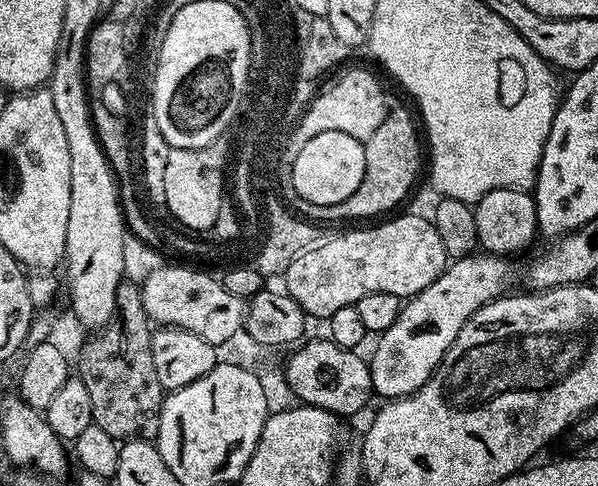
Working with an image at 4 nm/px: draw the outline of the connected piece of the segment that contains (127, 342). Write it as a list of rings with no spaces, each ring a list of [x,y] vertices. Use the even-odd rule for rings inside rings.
[[[134,283],[118,286],[116,315],[80,348],[78,379],[86,382],[90,403],[94,409],[92,423],[102,426],[110,438],[155,441],[164,405],[165,388],[158,382],[154,370],[154,354],[150,354],[153,325],[148,319],[142,294]]]

